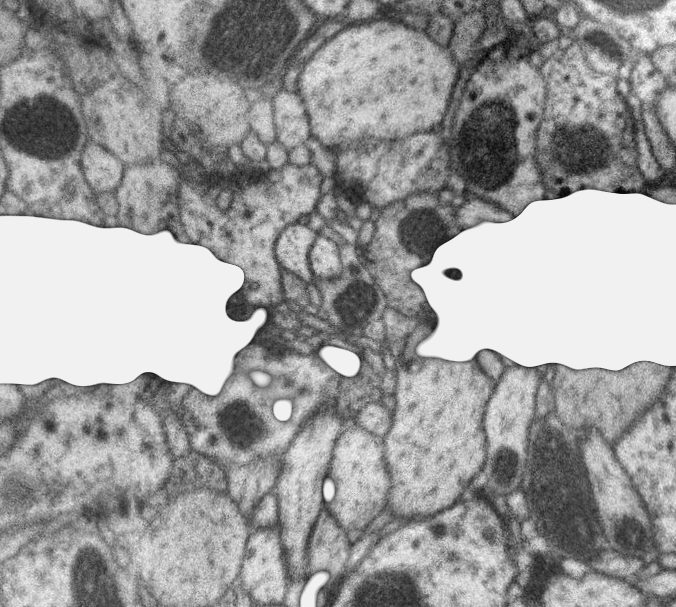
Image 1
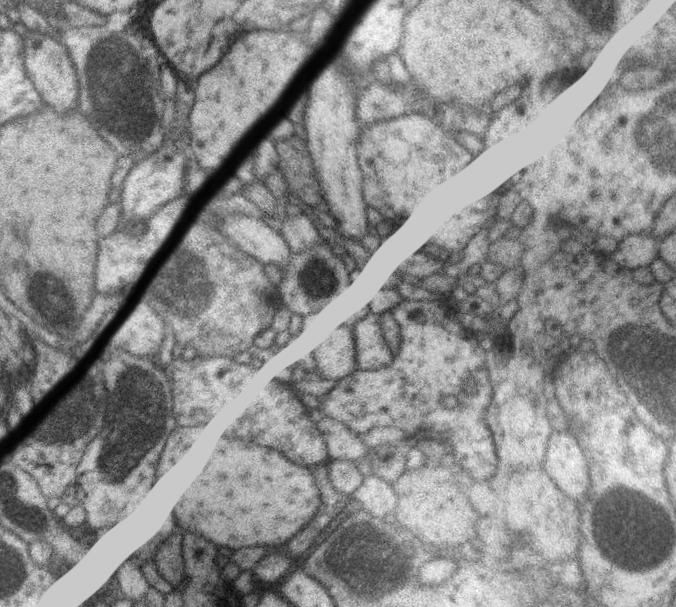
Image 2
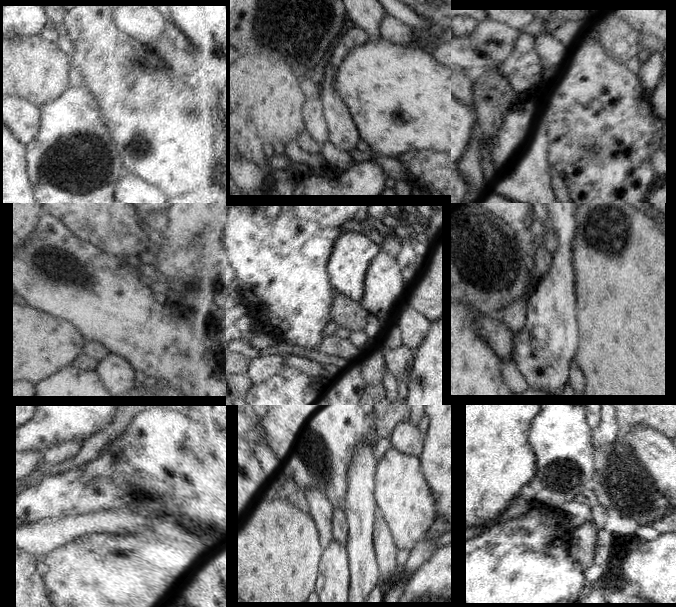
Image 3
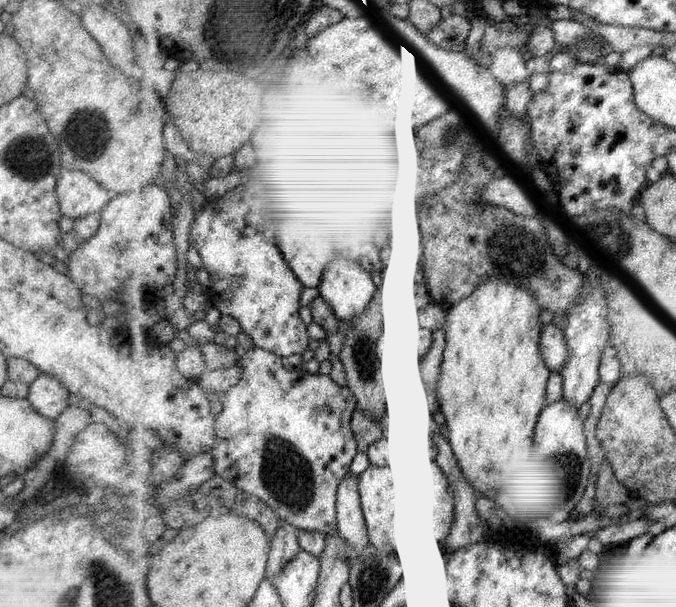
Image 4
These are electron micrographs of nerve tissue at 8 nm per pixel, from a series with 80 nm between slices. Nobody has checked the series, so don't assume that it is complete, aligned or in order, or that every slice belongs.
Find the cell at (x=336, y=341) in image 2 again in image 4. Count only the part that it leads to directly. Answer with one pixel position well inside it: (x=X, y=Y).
(x=350, y=289)

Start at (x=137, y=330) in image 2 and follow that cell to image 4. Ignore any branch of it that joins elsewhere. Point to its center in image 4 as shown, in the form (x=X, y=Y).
(x=508, y=192)

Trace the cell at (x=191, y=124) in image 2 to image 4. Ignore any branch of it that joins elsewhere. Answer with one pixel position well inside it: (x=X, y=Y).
(x=493, y=387)

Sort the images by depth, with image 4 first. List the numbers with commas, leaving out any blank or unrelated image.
4, 3, 1, 2

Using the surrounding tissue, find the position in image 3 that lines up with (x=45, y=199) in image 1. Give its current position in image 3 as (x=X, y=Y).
(x=83, y=220)

